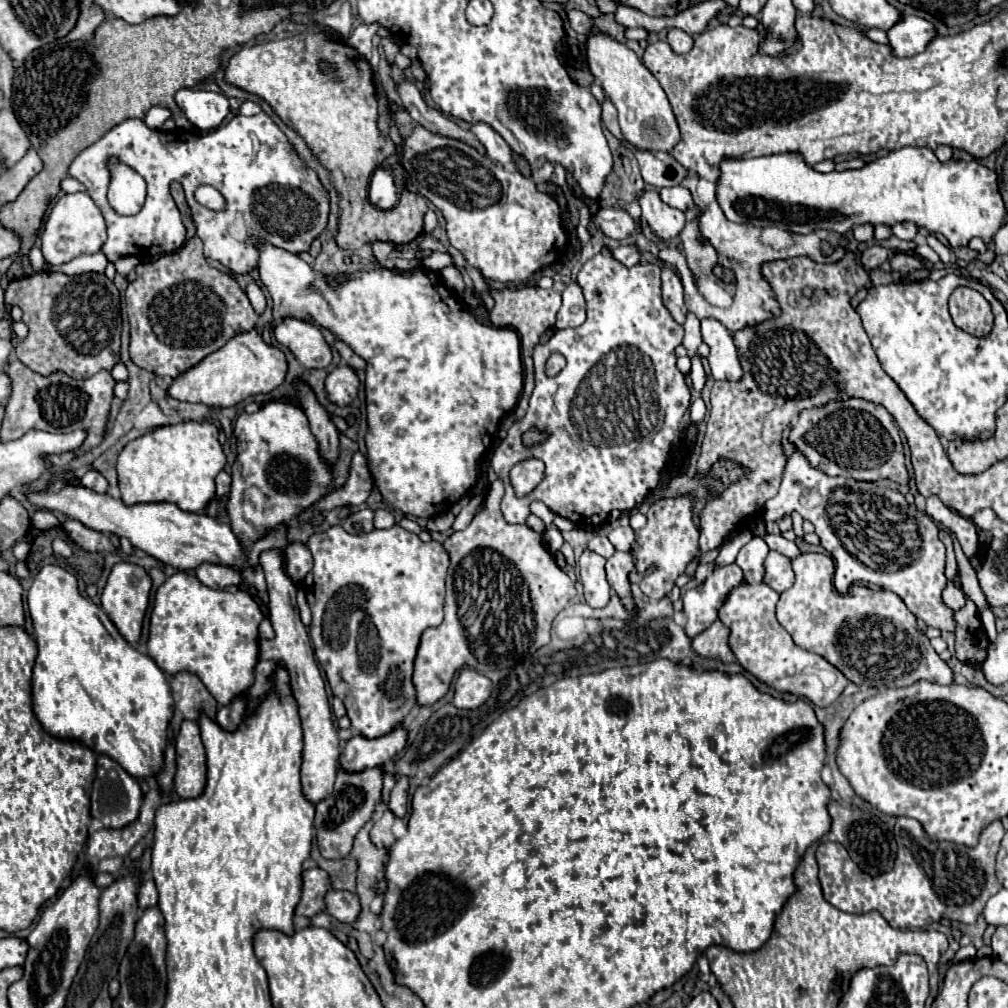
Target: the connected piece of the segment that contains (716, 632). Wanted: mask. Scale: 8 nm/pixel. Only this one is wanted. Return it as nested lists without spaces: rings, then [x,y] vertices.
[[[714,621],[706,631],[692,639],[692,649],[704,659],[720,659],[722,663],[730,663],[734,661],[734,655],[726,645],[726,639],[728,629],[722,625],[722,621]]]

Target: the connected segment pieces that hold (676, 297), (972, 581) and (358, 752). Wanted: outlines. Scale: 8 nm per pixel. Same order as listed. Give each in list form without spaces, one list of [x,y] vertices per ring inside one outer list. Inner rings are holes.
[[[666,265],[662,267],[662,299],[664,299],[664,305],[670,311],[670,315],[676,319],[676,323],[684,323],[686,305],[682,299],[682,281]]]
[[[952,536],[954,543],[954,551],[956,551],[956,561],[958,565],[958,571],[960,571],[960,581],[962,581],[962,589],[966,593],[968,599],[972,599],[976,603],[976,609],[978,613],[982,613],[986,607],[988,607],[988,599],[978,583],[978,577],[976,577],[976,569],[972,567],[972,563],[968,561],[968,557],[964,555],[960,544],[957,539]]]
[[[396,725],[390,733],[376,739],[354,735],[348,741],[344,755],[340,757],[340,767],[346,771],[362,771],[366,767],[384,765],[404,749],[406,739],[408,731],[404,729],[404,725]]]

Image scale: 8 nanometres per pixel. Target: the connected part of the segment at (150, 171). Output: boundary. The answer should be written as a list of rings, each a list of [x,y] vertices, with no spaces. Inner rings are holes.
[[[264,113],[252,117],[238,115],[230,123],[208,133],[190,133],[180,129],[158,131],[146,127],[142,119],[126,119],[112,127],[98,143],[84,149],[72,161],[68,173],[86,187],[86,193],[100,207],[106,219],[108,239],[102,253],[112,263],[122,255],[136,255],[140,249],[160,247],[162,253],[172,253],[184,245],[186,229],[170,195],[172,181],[178,181],[184,189],[196,233],[204,243],[204,255],[220,261],[232,273],[244,275],[256,267],[258,255],[252,245],[258,241],[272,243],[292,253],[308,251],[310,243],[320,235],[328,221],[328,191],[318,181],[316,173],[300,161],[280,127],[270,117],[264,117]],[[110,155],[116,155],[122,163],[130,165],[148,185],[146,203],[136,215],[118,215],[108,205],[106,159]],[[200,185],[216,187],[226,197],[228,209],[216,213],[200,205],[194,199],[194,191]]]

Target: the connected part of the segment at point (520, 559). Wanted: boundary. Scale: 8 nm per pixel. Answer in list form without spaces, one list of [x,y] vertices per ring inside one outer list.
[[[496,479],[492,485],[490,485],[490,491],[486,495],[486,501],[484,501],[484,507],[482,511],[472,519],[472,523],[464,529],[464,531],[454,531],[446,541],[444,541],[444,547],[446,551],[450,553],[450,569],[448,569],[448,577],[446,577],[446,605],[444,605],[444,623],[440,623],[438,627],[430,627],[422,633],[422,639],[420,639],[420,645],[418,645],[418,653],[416,653],[416,659],[414,659],[414,675],[412,675],[412,683],[416,687],[416,703],[422,705],[422,707],[430,707],[434,705],[438,699],[442,699],[448,689],[450,689],[450,683],[452,683],[452,677],[456,673],[458,667],[472,667],[480,673],[488,673],[488,671],[494,671],[494,669],[504,669],[504,667],[512,667],[512,663],[520,663],[520,659],[526,659],[528,655],[532,655],[534,651],[538,651],[540,647],[548,645],[550,643],[550,625],[554,621],[554,617],[564,609],[564,605],[576,595],[576,589],[574,589],[574,583],[572,579],[556,565],[554,557],[548,553],[548,549],[544,547],[544,541],[542,541],[542,535],[540,533],[534,533],[532,529],[528,529],[526,525],[510,525],[504,521],[502,513],[500,513],[500,499],[504,495],[504,483],[500,479]]]

